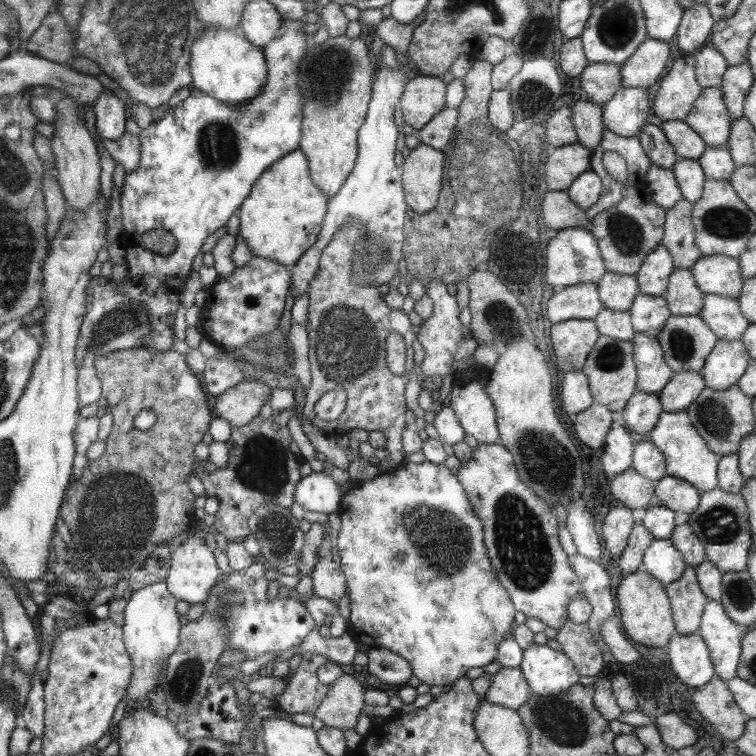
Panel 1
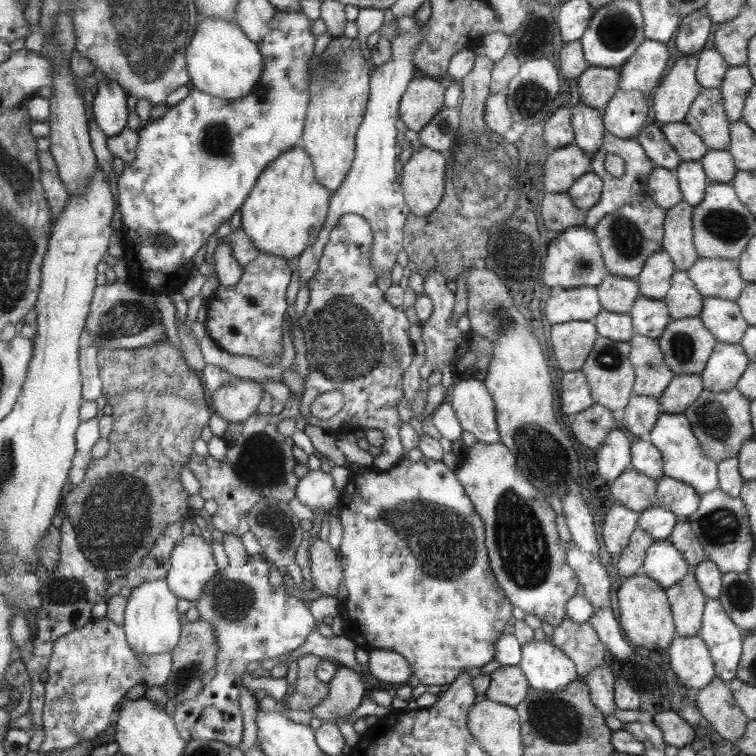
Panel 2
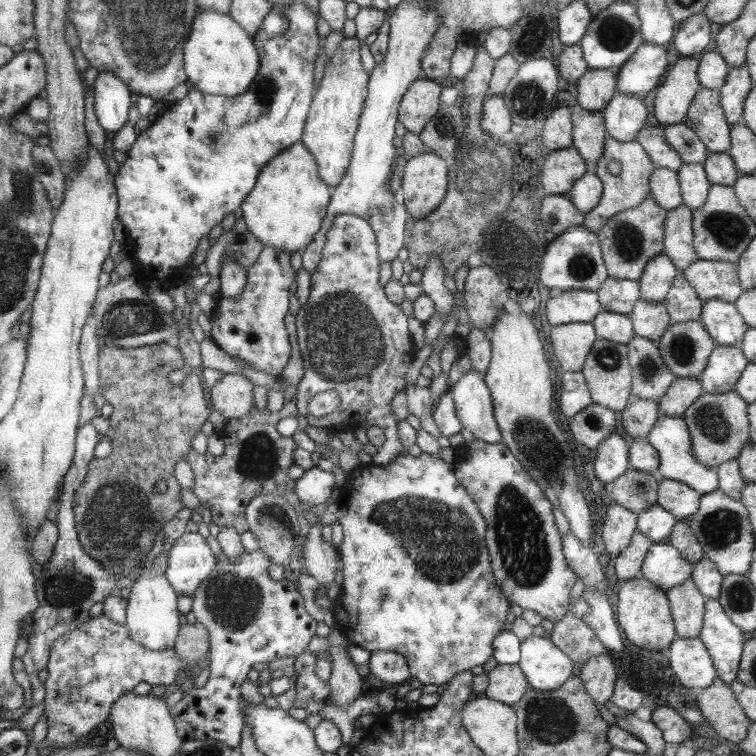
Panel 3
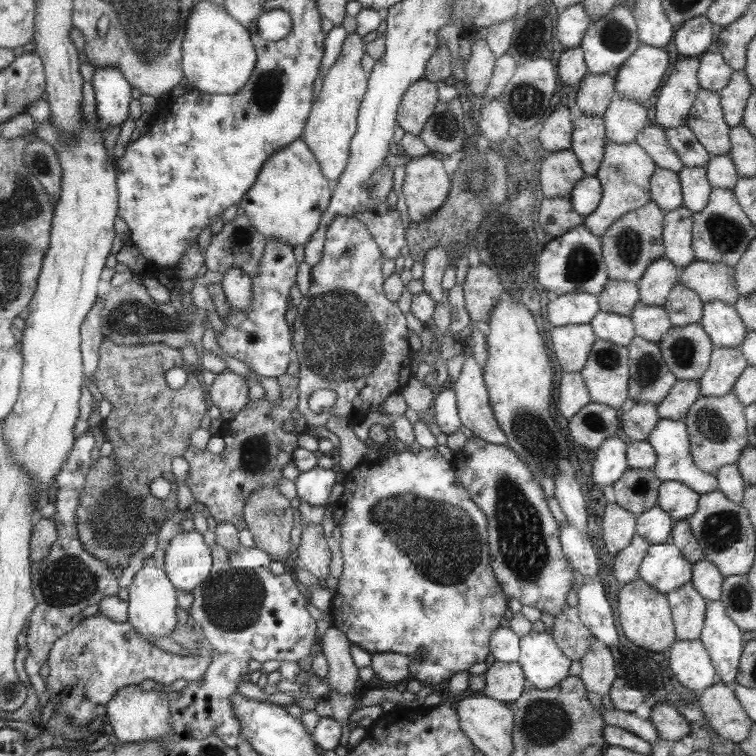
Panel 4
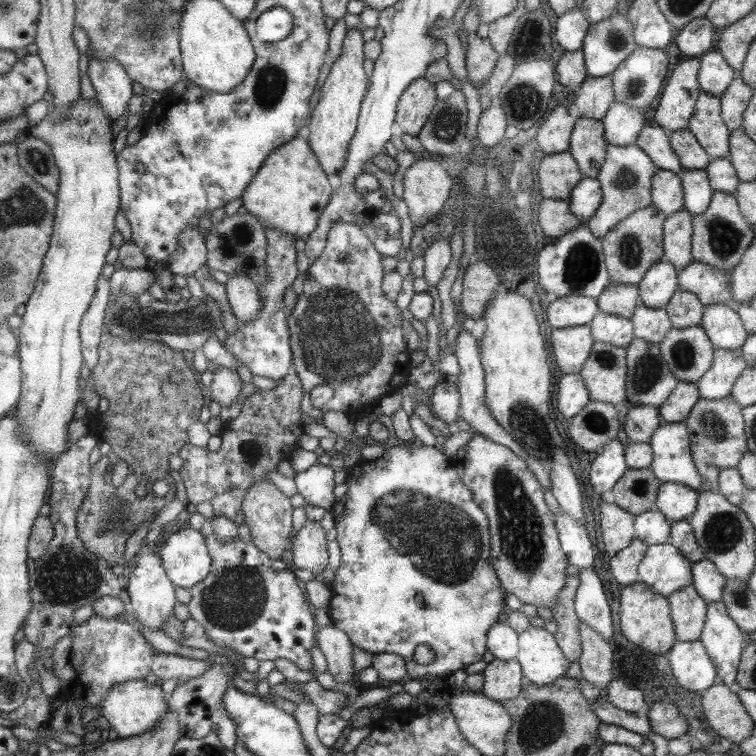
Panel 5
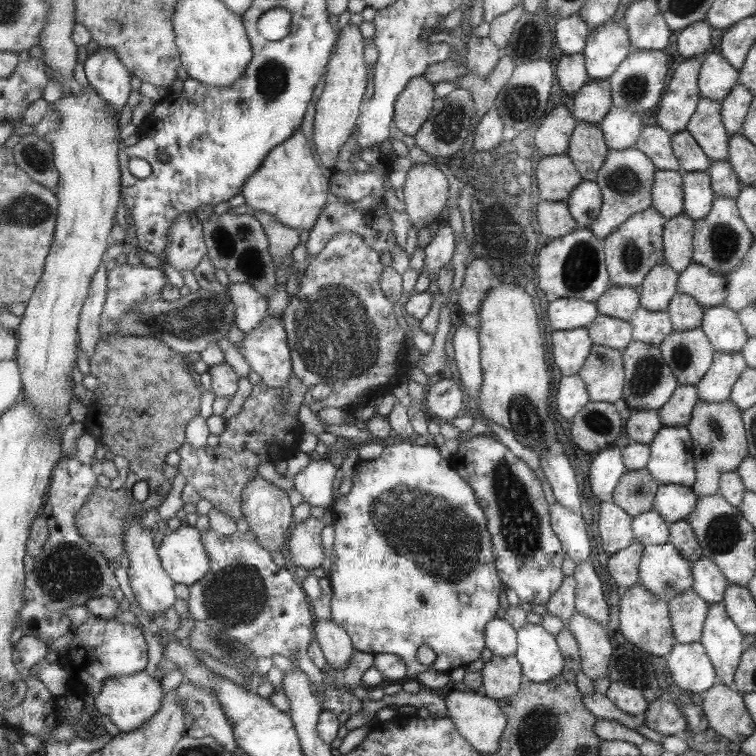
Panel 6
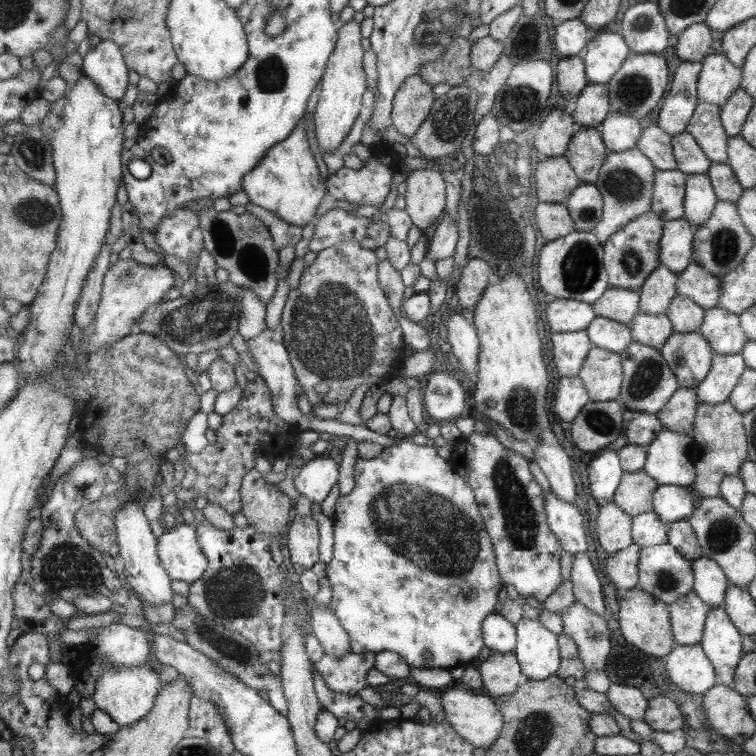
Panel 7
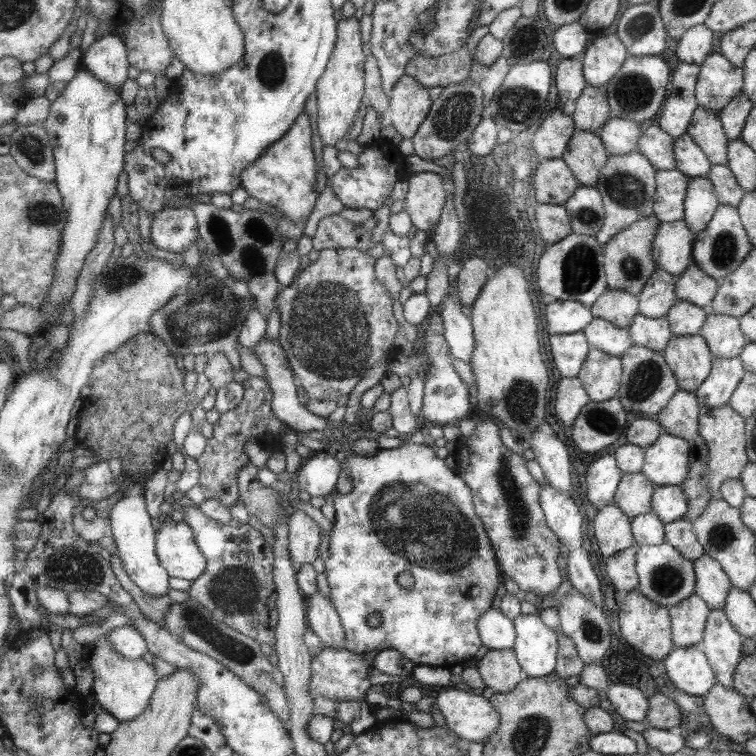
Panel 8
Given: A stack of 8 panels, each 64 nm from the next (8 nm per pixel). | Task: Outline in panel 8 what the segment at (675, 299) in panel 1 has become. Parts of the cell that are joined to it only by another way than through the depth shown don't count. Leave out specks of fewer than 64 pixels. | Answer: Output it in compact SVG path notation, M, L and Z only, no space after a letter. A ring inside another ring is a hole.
M677 300L669 310L669 319L673 334L678 336L698 335L708 320L709 311L688 301Z

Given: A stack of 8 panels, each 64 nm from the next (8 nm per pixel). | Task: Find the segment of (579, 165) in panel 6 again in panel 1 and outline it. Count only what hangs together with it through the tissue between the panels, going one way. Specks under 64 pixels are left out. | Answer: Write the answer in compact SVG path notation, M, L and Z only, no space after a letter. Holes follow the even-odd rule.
M581 98L571 108L573 110L574 126L580 145L589 147L591 151L604 140L605 119L604 106L596 105L586 98Z

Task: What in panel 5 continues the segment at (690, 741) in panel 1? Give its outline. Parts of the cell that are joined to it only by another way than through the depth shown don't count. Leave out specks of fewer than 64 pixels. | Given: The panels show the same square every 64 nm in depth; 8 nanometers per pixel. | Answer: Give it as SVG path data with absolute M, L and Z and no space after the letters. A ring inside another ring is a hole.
M654 702L649 704L648 722L652 730L667 740L674 740L688 730L688 721L672 702Z

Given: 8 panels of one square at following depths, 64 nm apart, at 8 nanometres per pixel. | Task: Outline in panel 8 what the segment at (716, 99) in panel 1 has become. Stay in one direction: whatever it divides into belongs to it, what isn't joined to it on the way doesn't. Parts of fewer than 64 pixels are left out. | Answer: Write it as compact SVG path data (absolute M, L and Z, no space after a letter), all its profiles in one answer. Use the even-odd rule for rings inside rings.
M699 104L697 112L693 114L688 133L713 165L728 166L730 140L725 133L724 123L721 121L720 115Z

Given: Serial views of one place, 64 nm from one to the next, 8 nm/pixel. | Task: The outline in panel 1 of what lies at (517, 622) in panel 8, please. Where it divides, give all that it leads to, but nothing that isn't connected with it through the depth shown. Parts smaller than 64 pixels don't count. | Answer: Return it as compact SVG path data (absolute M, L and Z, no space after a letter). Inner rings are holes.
M530 644L523 650L523 661L519 668L529 681L532 695L566 692L580 680L580 674L568 656L547 644Z

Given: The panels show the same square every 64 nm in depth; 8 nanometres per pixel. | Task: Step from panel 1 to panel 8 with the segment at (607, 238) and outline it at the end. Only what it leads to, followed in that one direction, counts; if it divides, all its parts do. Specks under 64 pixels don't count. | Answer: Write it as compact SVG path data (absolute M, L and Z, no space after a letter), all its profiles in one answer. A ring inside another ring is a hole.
M656 215L646 217L634 222L630 228L622 230L614 236L613 240L605 244L605 273L608 275L608 290L629 291L635 295L642 292L657 270L657 263L653 258L653 240L661 223Z

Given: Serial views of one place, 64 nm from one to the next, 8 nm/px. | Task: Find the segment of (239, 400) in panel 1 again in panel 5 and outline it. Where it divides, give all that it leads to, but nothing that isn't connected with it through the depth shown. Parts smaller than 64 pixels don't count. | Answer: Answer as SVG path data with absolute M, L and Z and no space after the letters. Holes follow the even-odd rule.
M218 368L213 373L213 385L210 388L210 401L218 402L222 407L235 404L241 396L243 381L236 371Z

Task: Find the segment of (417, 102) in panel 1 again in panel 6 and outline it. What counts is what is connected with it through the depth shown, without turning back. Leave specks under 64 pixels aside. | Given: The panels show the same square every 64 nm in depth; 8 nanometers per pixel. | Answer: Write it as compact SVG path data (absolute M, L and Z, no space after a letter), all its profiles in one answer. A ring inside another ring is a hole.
M418 76L402 90L394 122L405 135L416 136L428 120L434 108L434 89L429 79Z

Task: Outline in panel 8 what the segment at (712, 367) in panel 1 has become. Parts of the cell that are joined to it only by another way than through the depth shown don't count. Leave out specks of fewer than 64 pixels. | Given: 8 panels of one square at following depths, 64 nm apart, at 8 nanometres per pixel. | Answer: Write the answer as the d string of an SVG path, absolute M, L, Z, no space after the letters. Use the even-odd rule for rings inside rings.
M740 356L734 358L713 357L713 369L709 379L694 393L700 406L719 408L729 405L745 375Z

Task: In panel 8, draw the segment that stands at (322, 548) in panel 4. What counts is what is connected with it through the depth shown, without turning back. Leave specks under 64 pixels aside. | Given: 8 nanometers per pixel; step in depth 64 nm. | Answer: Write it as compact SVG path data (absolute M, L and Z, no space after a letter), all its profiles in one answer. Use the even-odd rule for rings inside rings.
M291 509L288 522L291 560L300 564L312 563L312 560L318 558L318 544L320 544L318 524L298 509Z

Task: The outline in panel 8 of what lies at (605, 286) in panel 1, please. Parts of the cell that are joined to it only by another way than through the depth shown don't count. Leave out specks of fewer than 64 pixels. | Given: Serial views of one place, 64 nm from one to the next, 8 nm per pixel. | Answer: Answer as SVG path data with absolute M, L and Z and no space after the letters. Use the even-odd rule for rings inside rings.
M607 290L590 306L590 310L593 317L606 319L626 329L640 312L640 299L629 291Z

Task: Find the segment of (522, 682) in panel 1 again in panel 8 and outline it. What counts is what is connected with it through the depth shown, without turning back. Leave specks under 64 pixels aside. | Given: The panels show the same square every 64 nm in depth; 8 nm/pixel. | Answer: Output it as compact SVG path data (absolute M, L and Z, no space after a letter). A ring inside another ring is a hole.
M513 648L490 649L476 667L485 686L500 694L514 690L518 684L529 677L517 661L517 654Z

